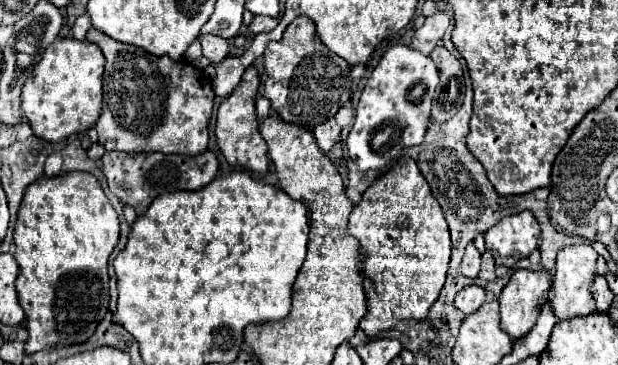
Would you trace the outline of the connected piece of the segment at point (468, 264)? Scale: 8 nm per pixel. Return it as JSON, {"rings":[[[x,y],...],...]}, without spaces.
{"rings":[[[470,242],[466,246],[466,254],[462,260],[462,274],[468,278],[478,278],[478,272],[480,272],[480,252]]]}

